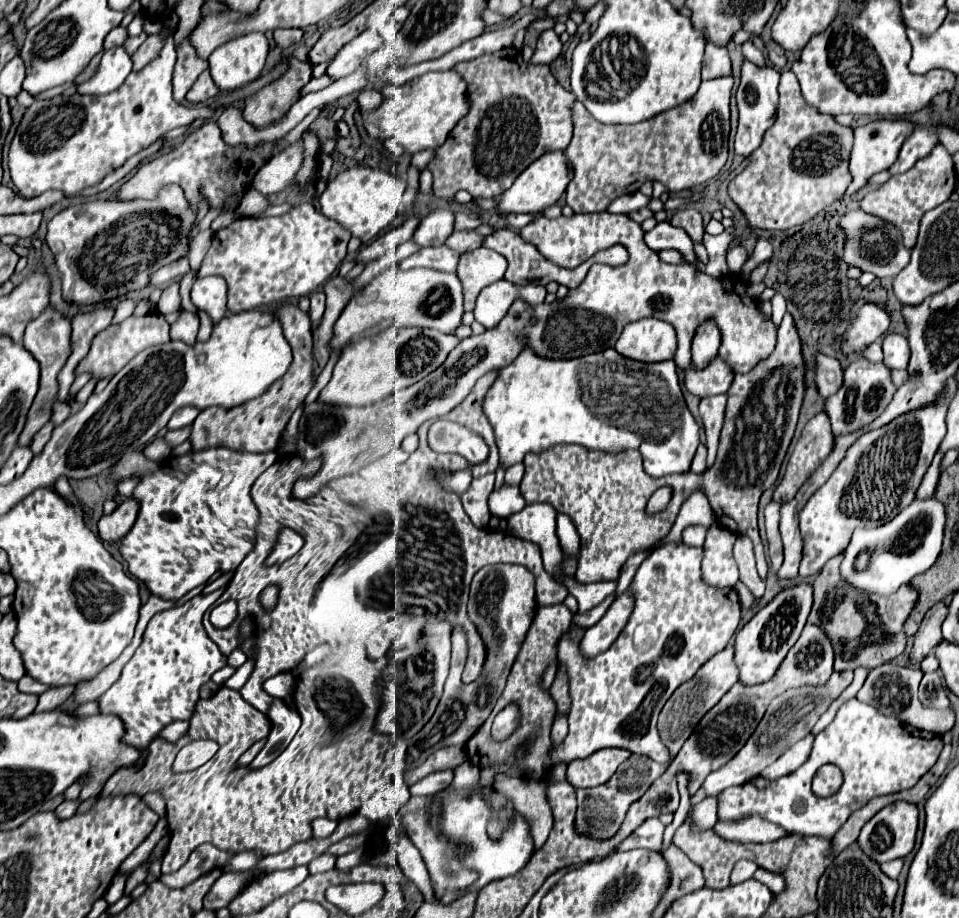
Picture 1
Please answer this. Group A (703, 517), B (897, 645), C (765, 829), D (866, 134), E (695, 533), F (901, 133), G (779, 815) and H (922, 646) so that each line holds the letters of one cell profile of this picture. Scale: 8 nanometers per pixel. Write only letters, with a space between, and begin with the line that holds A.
A
B
C
D F
E
G
H

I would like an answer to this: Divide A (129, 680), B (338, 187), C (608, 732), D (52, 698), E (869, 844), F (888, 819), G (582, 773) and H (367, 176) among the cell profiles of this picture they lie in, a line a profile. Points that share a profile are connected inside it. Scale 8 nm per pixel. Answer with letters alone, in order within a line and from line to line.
A
B H
C
D
E F
G

